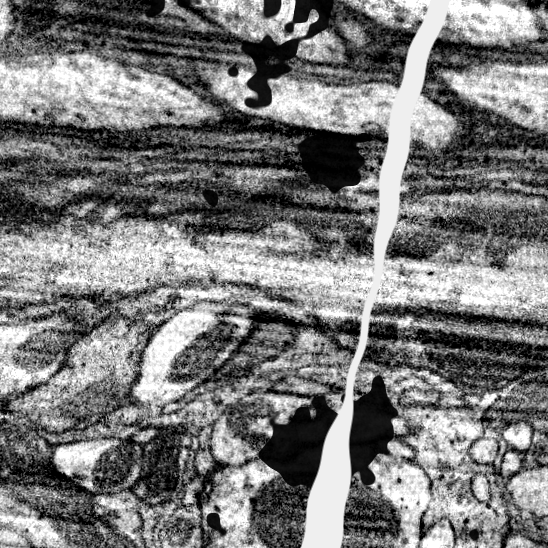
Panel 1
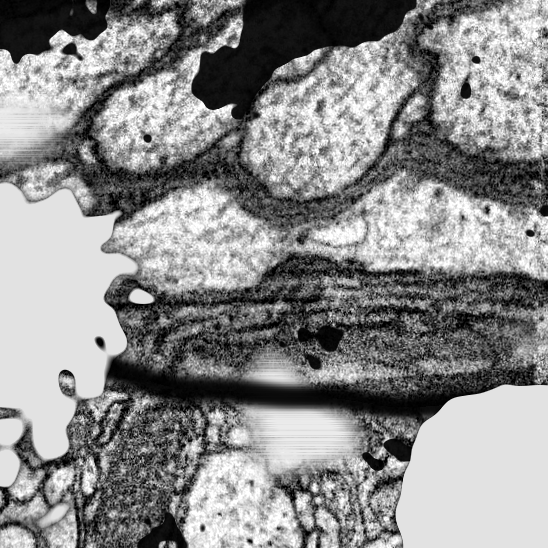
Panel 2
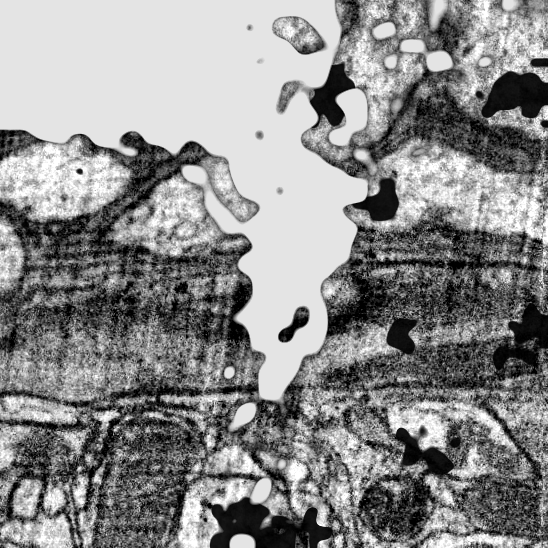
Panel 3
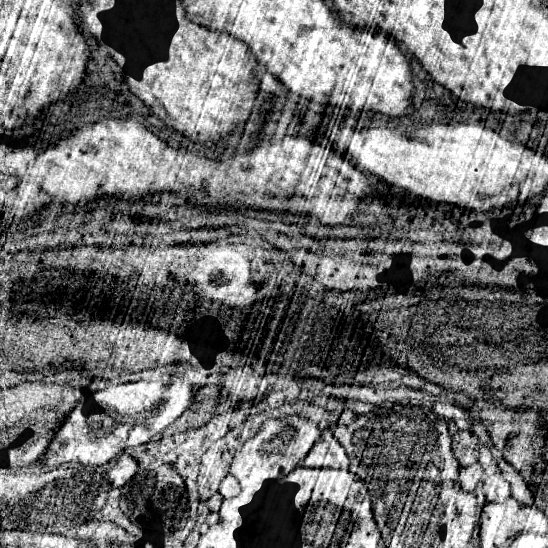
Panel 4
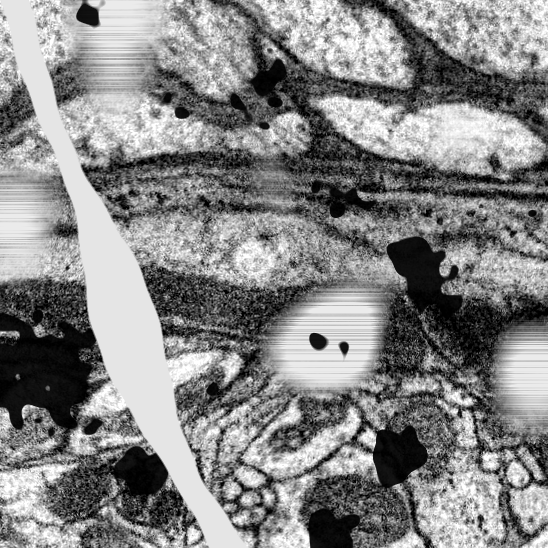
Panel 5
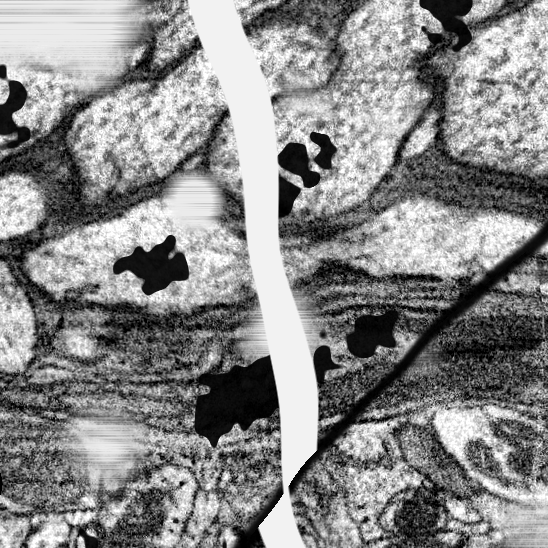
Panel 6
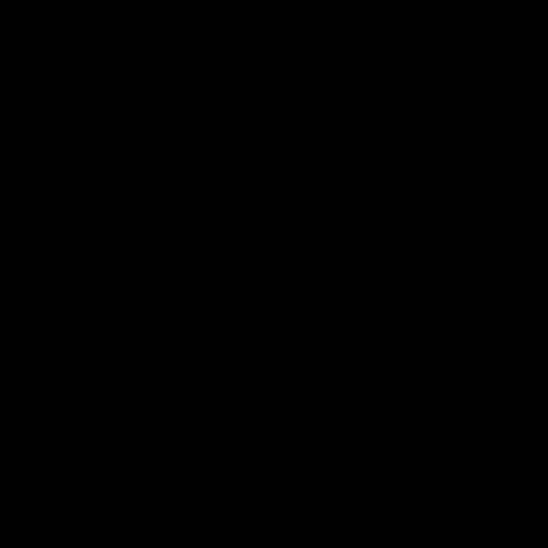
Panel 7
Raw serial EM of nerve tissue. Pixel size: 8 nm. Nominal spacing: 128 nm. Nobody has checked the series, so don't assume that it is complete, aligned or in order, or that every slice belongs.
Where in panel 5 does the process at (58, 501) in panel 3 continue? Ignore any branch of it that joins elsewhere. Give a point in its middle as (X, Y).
(518, 476)

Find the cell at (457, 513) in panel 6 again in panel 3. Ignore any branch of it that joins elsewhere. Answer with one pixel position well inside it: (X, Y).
(438, 489)

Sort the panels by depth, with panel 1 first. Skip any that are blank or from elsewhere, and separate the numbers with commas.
1, 5, 4, 3, 2, 6

